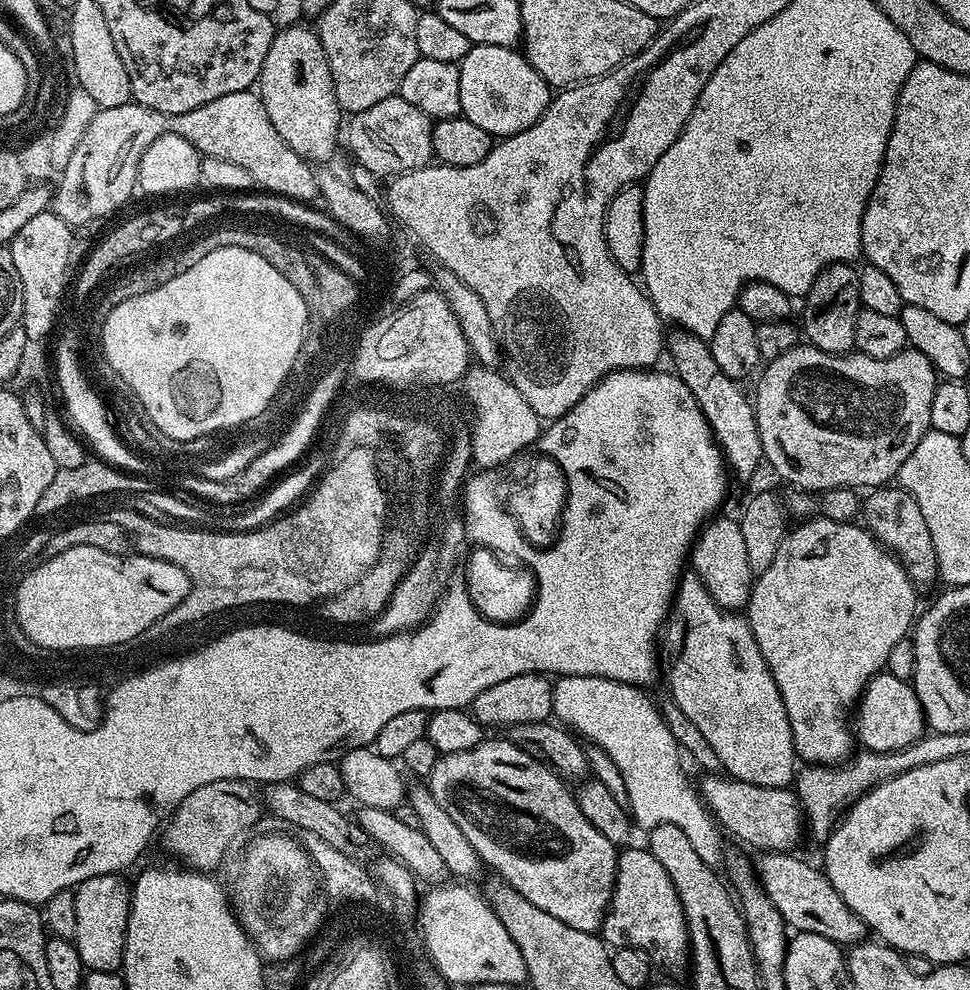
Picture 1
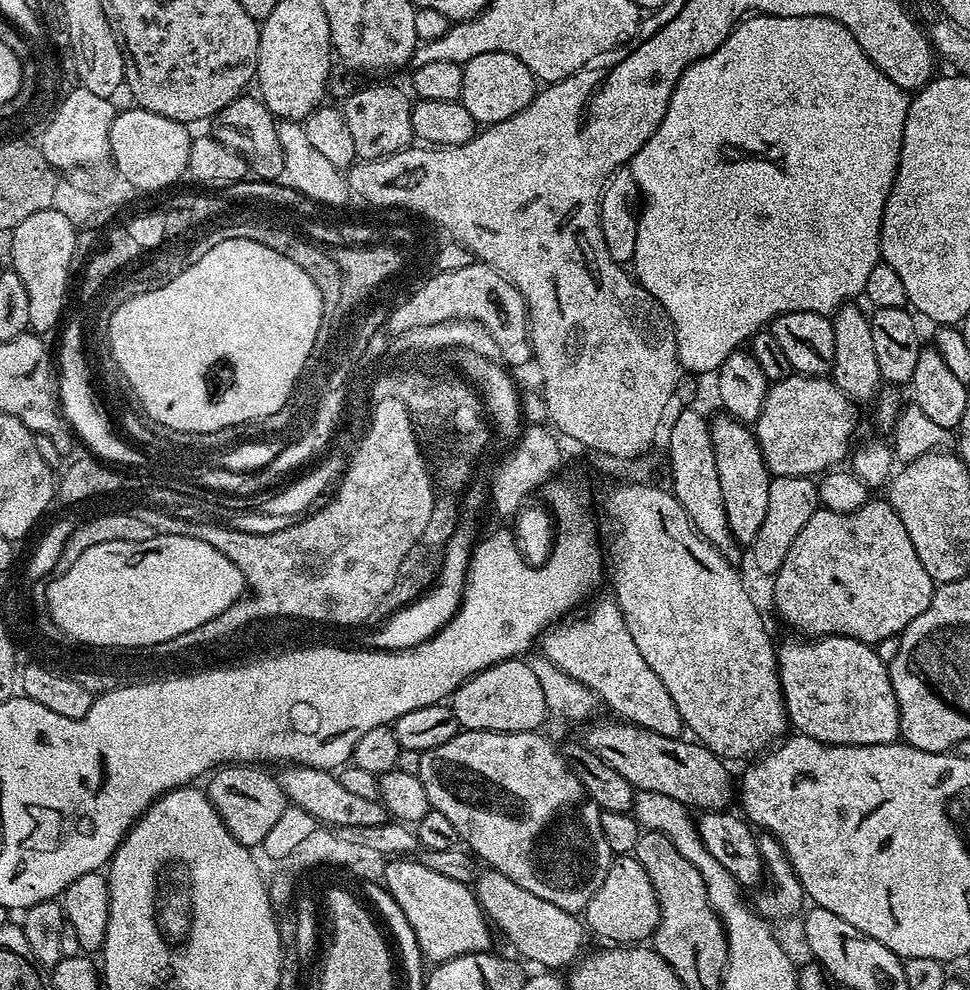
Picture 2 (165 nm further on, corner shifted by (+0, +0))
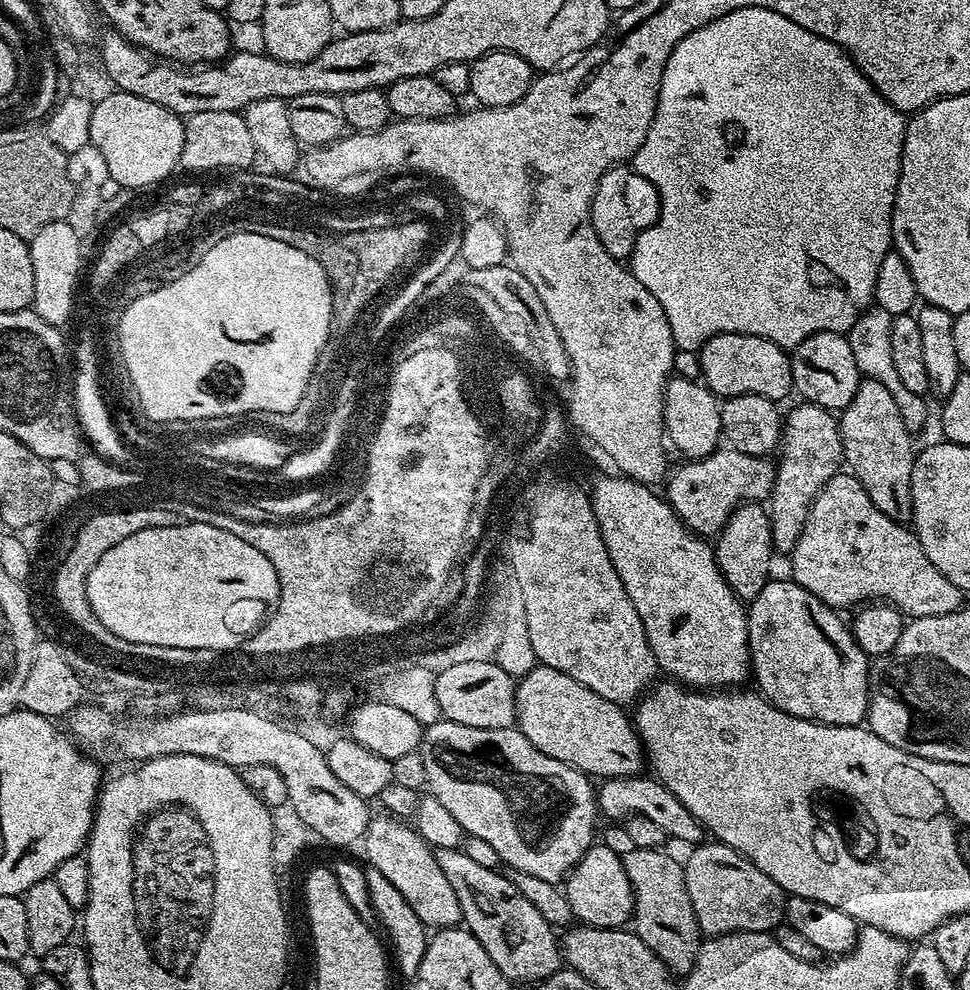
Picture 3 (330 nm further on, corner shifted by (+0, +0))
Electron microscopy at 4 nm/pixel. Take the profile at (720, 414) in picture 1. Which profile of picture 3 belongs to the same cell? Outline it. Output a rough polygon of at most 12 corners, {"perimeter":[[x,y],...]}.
{"perimeter":[[763,503],[733,510],[714,540],[730,590],[750,602],[772,572]]}

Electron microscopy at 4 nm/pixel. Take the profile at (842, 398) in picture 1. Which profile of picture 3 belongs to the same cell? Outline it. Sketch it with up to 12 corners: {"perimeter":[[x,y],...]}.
{"perimeter":[[715,453],[690,504],[671,504],[697,536],[715,537],[734,509],[767,501],[768,456]]}

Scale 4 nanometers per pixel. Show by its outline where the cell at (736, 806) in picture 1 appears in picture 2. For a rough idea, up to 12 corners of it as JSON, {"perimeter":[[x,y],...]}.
{"perimeter":[[593,723],[586,743],[633,789],[729,807],[729,765],[691,739]]}

